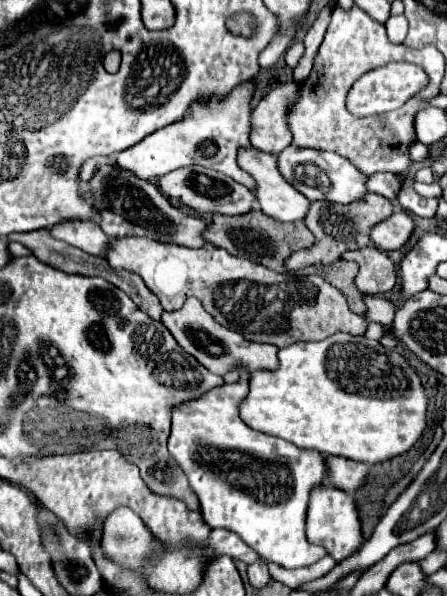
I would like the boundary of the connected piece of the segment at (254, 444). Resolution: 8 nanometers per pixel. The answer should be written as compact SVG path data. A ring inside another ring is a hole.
M241 371L239 381L233 385L225 383L203 393L197 399L189 399L173 407L171 435L167 443L169 455L181 465L183 473L187 475L189 487L199 497L203 521L211 529L229 529L237 533L259 555L281 567L295 569L311 565L327 555L323 547L311 545L305 537L305 511L309 501L309 489L317 483L323 483L325 479L323 455L317 451L301 449L279 437L253 431L239 419L237 405L249 391L245 373L247 371Z

